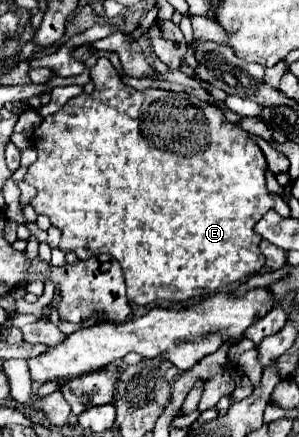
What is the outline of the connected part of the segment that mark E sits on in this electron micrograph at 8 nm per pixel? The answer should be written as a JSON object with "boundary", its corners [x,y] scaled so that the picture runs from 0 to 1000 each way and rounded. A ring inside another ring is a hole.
{"boundary":[[[334,128],[321,151],[308,156],[308,188],[321,192],[314,215],[268,215],[268,220],[227,229],[187,261],[154,265],[140,275],[140,284],[114,297],[114,334],[127,343],[127,366],[94,384],[94,398],[80,407],[100,426],[114,426],[127,435],[127,444],[100,462],[100,471],[120,481],[120,490],[154,490],[167,499],[174,517],[187,517],[207,531],[207,549],[201,549],[194,568],[207,577],[247,577],[261,586],[261,595],[288,595],[288,590],[308,590],[314,581],[341,581],[341,577],[375,581],[415,618],[428,691],[455,696],[455,700],[488,700],[515,686],[575,686],[575,691],[649,686],[649,682],[669,682],[669,677],[689,677],[709,668],[763,664],[763,659],[789,654],[803,641],[870,622],[870,613],[883,609],[883,581],[863,568],[876,545],[849,531],[849,517],[896,481],[916,476],[916,458],[890,430],[890,389],[896,389],[890,362],[883,362],[870,334],[849,320],[836,320],[829,302],[809,297],[796,284],[769,284],[722,243],[669,247],[662,238],[696,238],[696,233],[669,233],[669,224],[649,215],[522,206],[522,201],[462,211],[462,206],[408,192],[408,183],[395,178],[381,151],[368,146],[368,137],[355,128]],[[709,275],[742,279],[742,293],[729,302],[696,297],[696,279],[709,279]]]}

